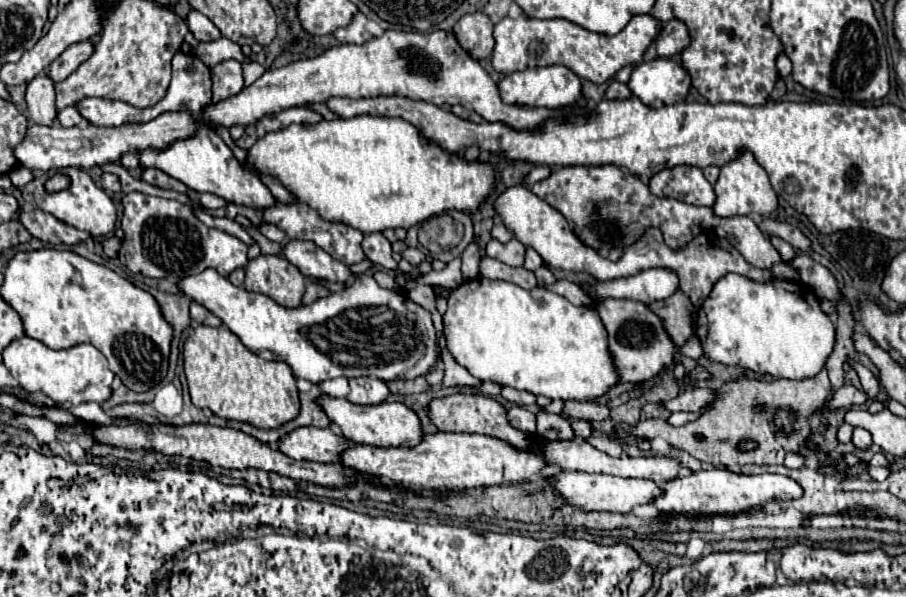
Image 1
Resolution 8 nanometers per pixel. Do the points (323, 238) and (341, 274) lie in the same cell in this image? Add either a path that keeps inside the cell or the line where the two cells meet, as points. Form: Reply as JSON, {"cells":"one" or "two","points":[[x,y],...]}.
{"cells":"two","points":[[287,239],[313,242],[318,248],[322,248],[322,250],[330,254],[332,258],[336,258],[336,260],[350,267]]}

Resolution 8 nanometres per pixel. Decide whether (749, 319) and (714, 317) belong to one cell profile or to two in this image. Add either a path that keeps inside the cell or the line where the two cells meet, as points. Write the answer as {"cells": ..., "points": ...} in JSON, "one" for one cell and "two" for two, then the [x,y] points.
{"cells":"one","points":[[731,318]]}

